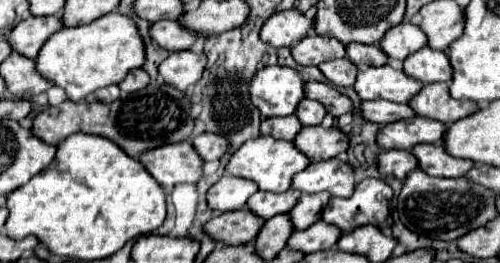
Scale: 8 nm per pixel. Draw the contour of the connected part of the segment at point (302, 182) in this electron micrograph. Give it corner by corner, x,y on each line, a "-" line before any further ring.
329,159
329,161
311,163
307,169
299,171
293,177
291,187
301,193
327,191
333,197
349,197
353,193
355,183
357,183
357,177
351,165
341,163
337,159

